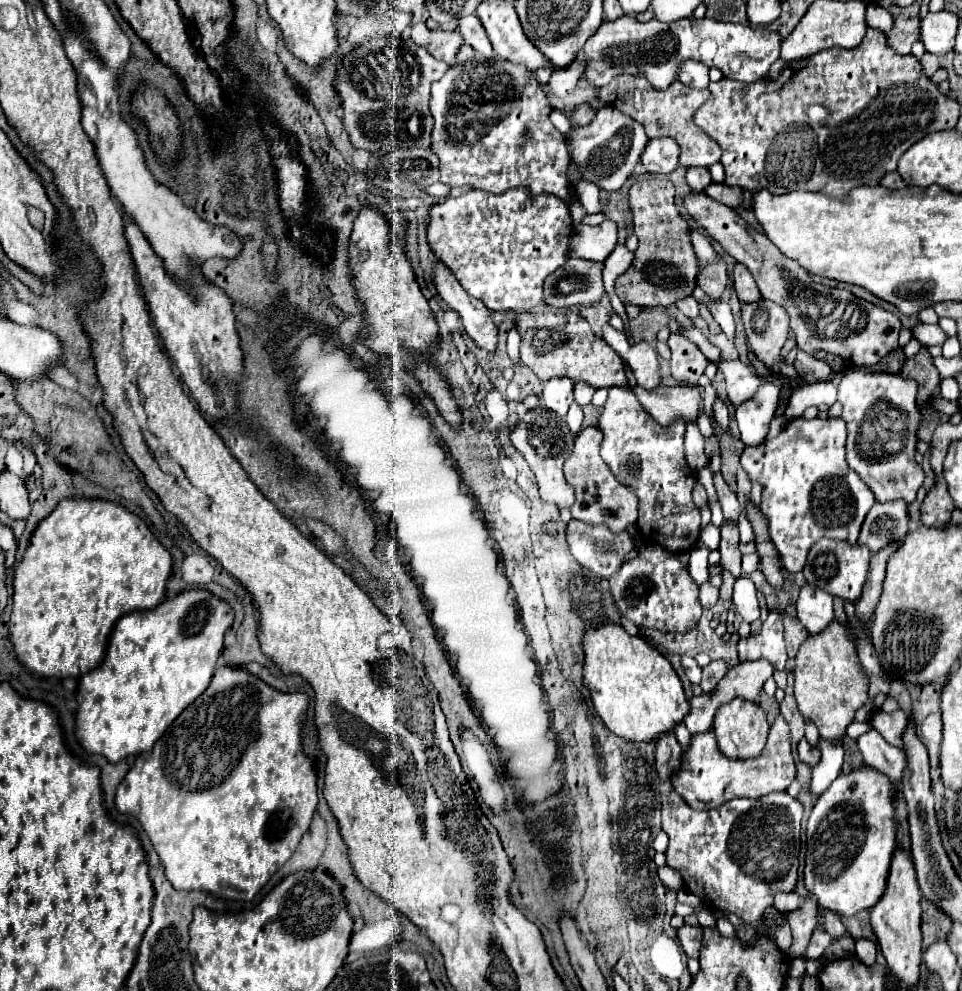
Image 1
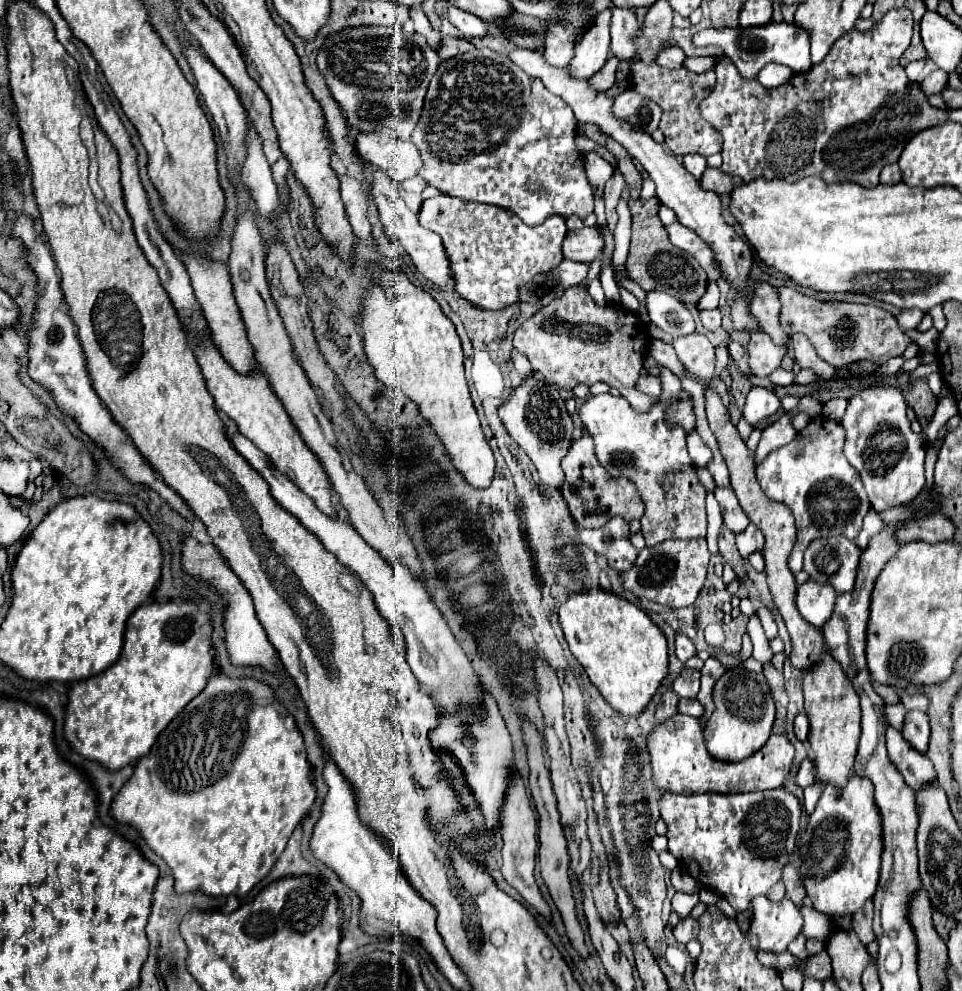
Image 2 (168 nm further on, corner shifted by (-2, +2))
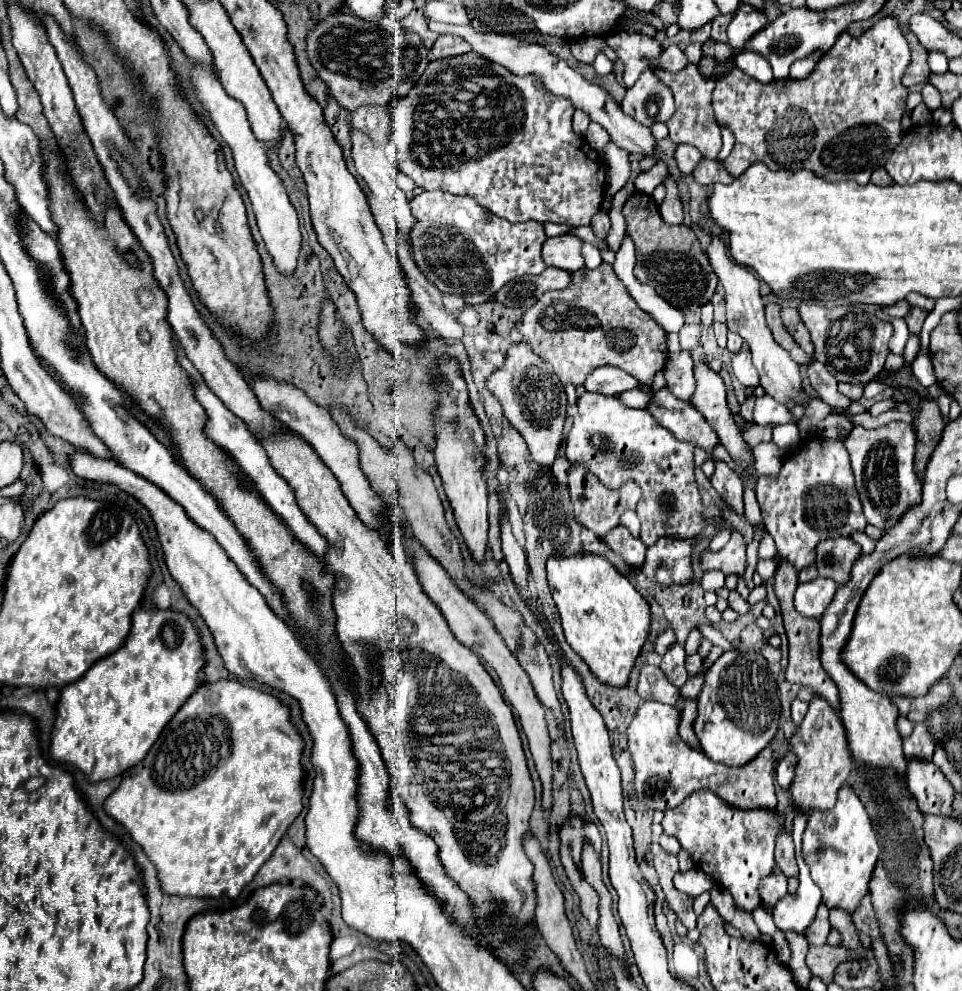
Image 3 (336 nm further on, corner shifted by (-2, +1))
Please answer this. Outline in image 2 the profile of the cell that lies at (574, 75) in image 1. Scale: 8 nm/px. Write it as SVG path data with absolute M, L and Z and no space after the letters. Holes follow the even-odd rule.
M610 8L596 18L596 22L582 34L574 48L574 56L566 66L572 78L590 78L596 74L610 56L610 30L608 30Z

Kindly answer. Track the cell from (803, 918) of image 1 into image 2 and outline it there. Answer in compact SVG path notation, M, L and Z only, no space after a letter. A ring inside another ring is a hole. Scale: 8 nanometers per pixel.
M788 864L784 868L784 884L786 884L786 898L790 898L796 908L800 908L804 904L804 898L806 898L806 890L804 890L804 884L796 872L796 868L792 864Z

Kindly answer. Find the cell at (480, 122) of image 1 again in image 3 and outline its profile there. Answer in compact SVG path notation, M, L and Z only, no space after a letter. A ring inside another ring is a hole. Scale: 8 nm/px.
M466 53L466 55L458 55L458 57L448 57L448 59L436 59L430 61L426 71L422 73L420 81L416 83L416 87L412 87L412 91L408 95L396 95L392 99L392 133L388 137L388 143L384 147L384 151L388 153L388 159L408 177L414 179L414 183L418 187L422 187L424 191L448 191L452 195L468 195L472 199L476 199L478 205L482 205L486 211L490 211L496 217L508 219L512 223L522 223L522 221L538 221L538 223L566 223L566 225L590 225L590 219L600 211L602 207L602 199L604 199L604 161L602 155L598 151L594 151L584 137L576 135L572 129L572 113L574 107L568 99L564 97L556 97L552 95L546 87L542 87L540 79L536 77L516 77L512 75L506 67L496 65L476 53ZM452 67L472 67L472 75L470 79L464 79L462 83L450 83L452 81ZM478 67L490 67L490 85L482 87L482 71L478 71Z

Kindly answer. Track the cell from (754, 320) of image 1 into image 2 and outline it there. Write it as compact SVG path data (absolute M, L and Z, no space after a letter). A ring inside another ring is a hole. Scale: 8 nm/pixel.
M752 330L748 340L748 364L756 376L768 376L780 366L780 360L788 352L786 346L772 342L762 330Z

